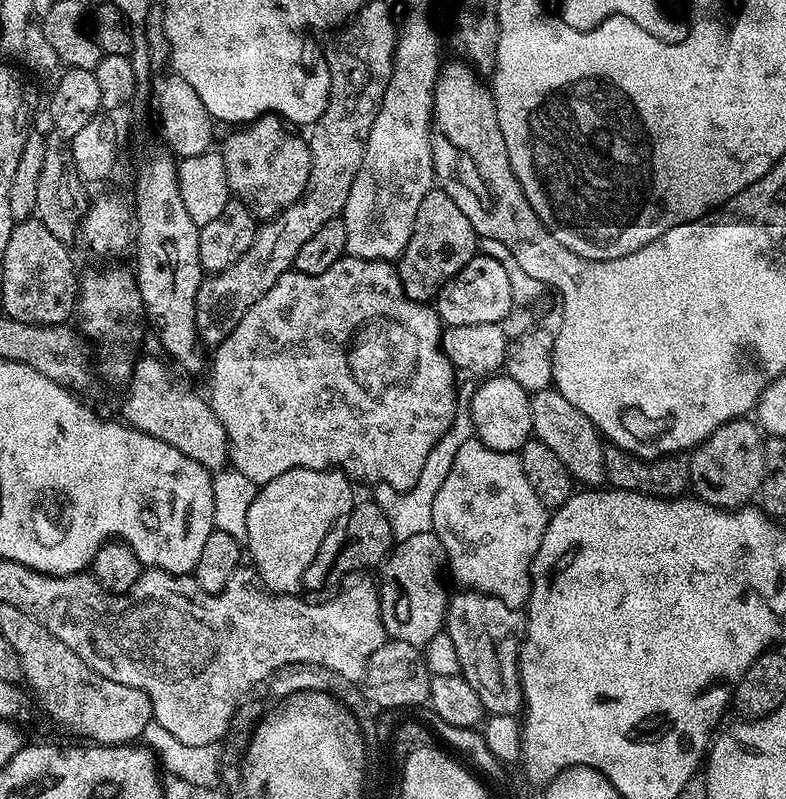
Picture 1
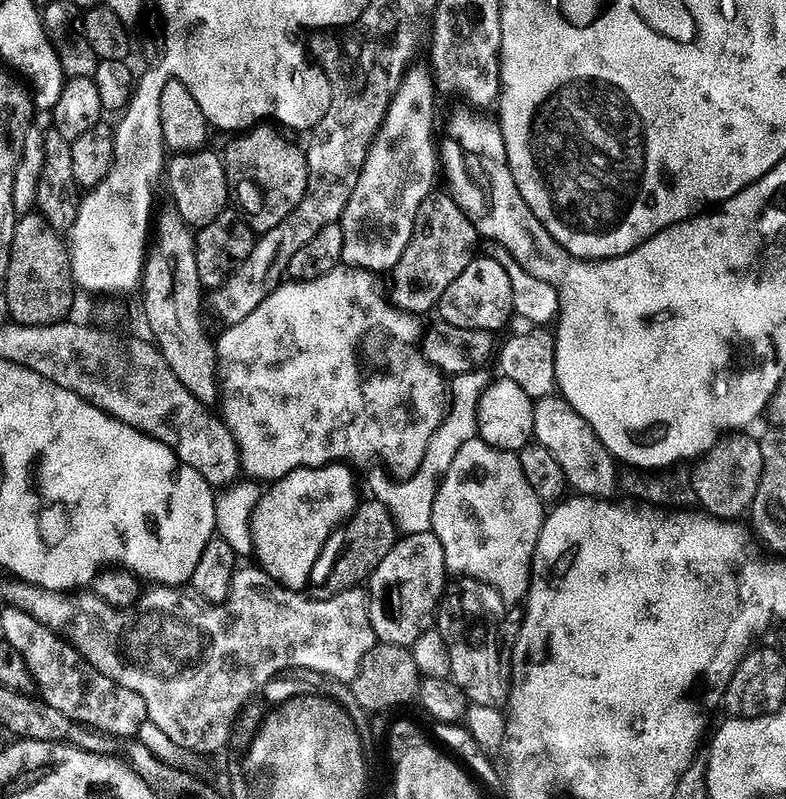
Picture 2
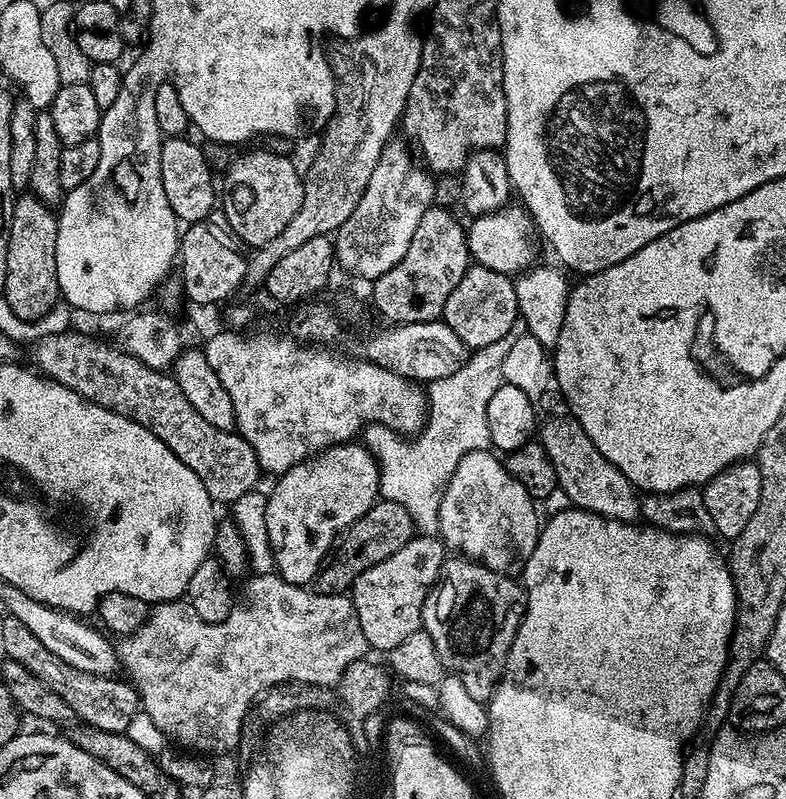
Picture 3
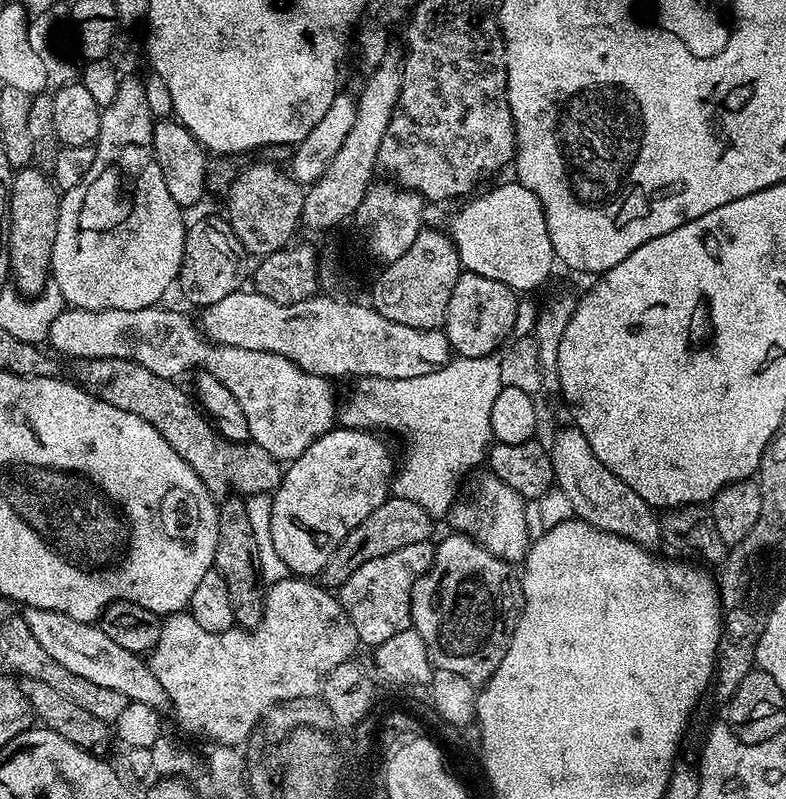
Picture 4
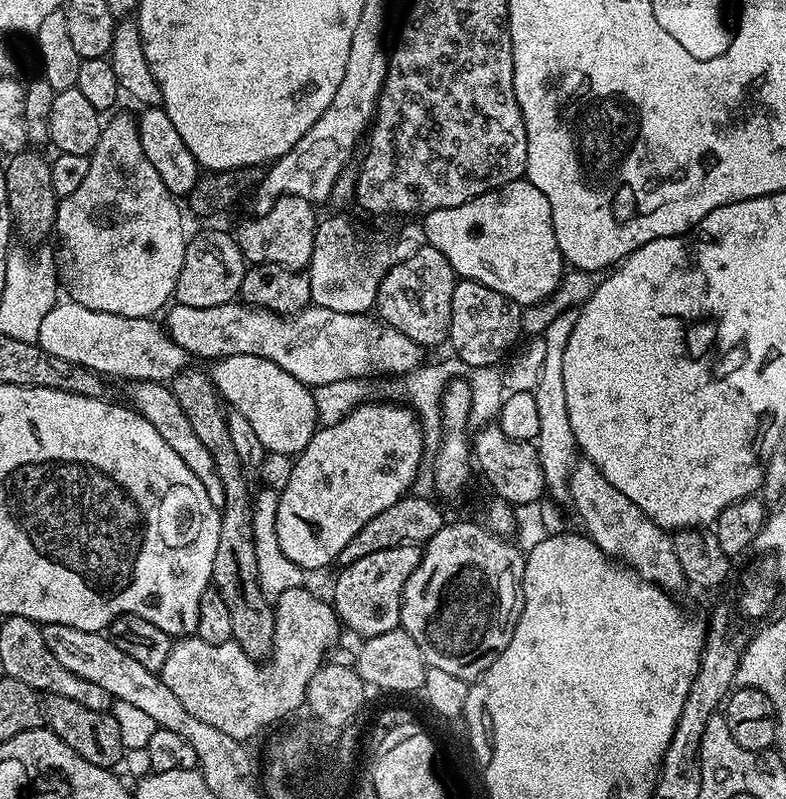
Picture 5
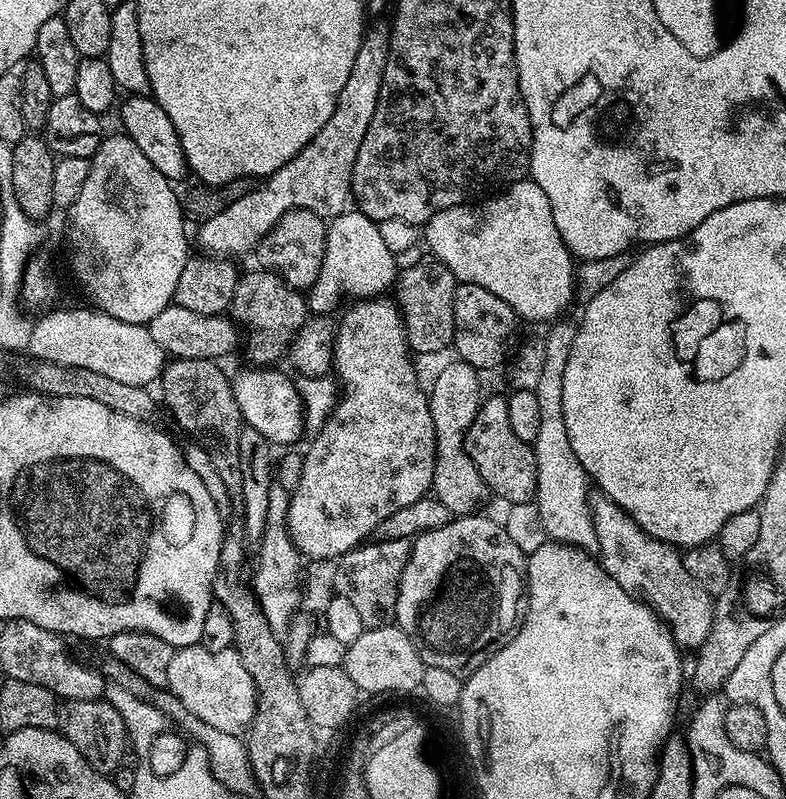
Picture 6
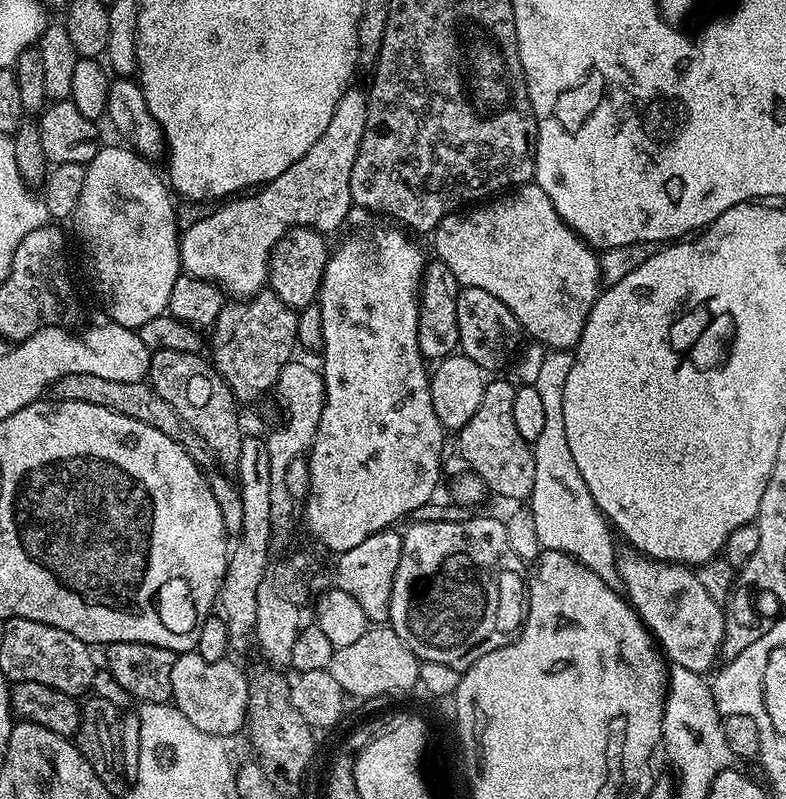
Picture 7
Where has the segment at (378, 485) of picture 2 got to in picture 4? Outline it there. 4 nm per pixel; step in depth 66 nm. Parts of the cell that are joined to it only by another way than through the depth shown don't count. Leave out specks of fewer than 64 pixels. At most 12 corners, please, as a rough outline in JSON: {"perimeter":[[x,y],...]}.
{"perimeter":[[500,359],[362,376],[343,427],[397,428],[391,495],[433,521],[485,463]]}

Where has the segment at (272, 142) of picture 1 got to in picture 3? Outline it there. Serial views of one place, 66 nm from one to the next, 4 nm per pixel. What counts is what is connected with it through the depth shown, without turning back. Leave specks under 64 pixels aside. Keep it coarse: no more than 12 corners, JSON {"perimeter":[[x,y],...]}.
{"perimeter":[[276,152],[239,153],[224,188],[233,237],[261,248],[302,206],[302,172]]}

